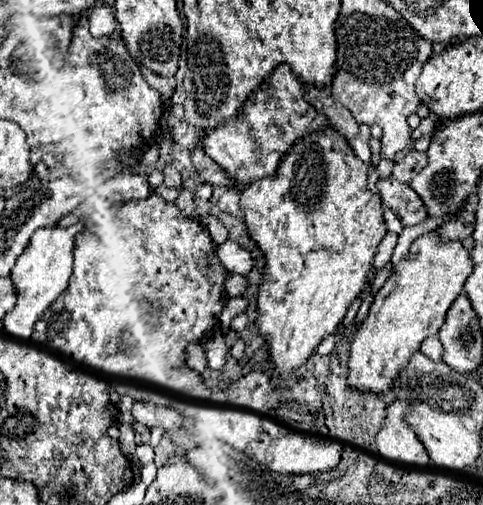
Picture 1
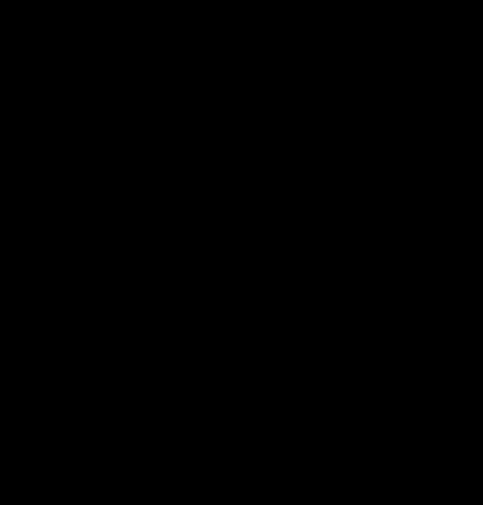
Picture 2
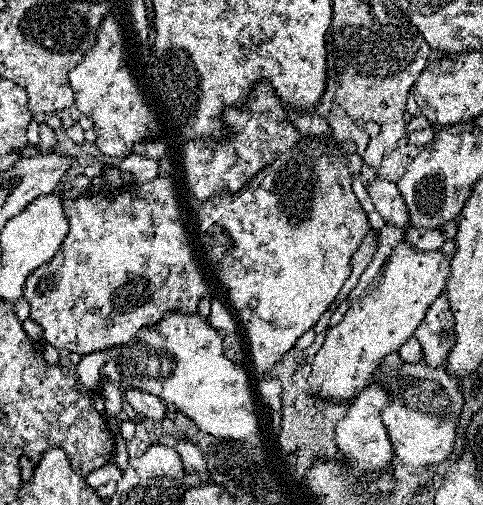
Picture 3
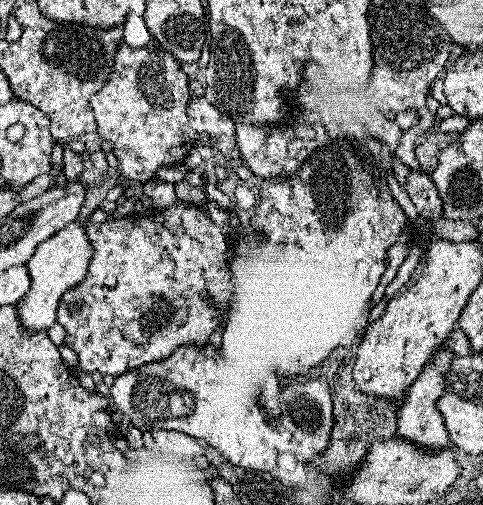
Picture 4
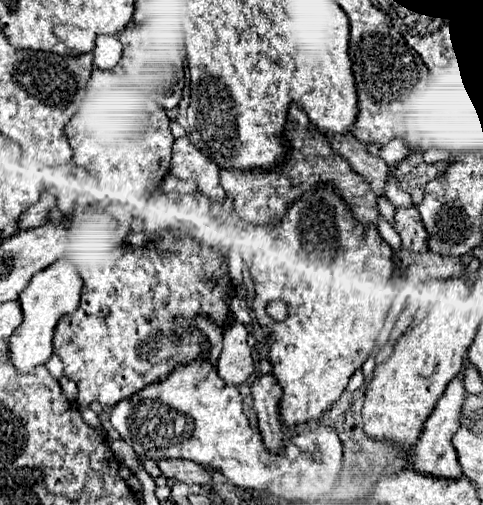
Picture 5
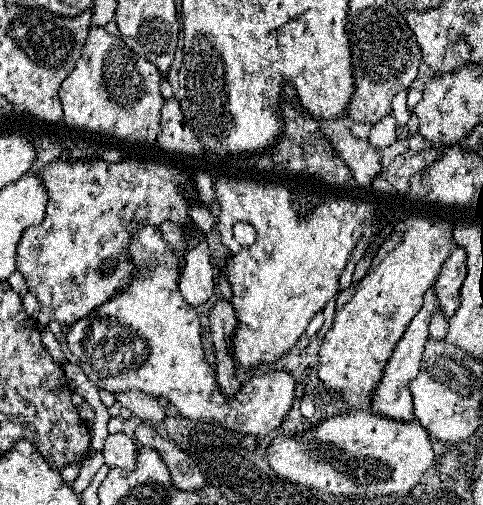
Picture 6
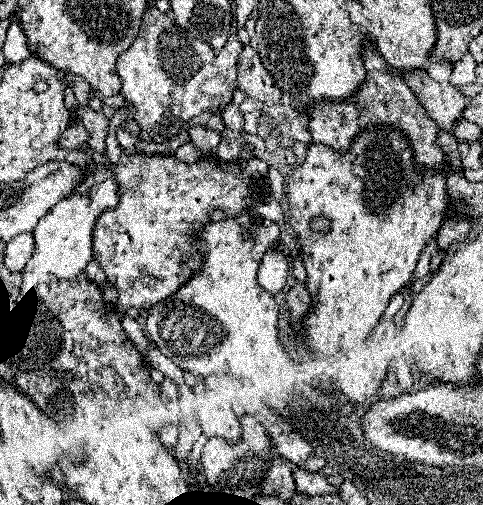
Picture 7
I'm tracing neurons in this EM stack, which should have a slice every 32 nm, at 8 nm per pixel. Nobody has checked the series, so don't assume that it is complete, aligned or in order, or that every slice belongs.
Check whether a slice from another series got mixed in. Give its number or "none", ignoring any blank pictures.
none

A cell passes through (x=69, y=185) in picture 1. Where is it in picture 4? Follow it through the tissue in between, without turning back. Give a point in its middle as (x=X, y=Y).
(x=12, y=242)

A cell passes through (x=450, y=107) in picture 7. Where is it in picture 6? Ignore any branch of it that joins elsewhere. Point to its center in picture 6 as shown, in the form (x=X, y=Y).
(x=364, y=163)

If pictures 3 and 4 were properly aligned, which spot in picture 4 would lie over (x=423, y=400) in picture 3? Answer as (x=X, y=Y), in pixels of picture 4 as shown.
(x=471, y=388)

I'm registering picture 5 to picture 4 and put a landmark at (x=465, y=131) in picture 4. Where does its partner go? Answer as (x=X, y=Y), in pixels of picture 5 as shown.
(x=449, y=162)

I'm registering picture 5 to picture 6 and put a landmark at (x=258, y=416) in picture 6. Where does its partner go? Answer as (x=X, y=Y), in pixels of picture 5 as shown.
(x=306, y=477)

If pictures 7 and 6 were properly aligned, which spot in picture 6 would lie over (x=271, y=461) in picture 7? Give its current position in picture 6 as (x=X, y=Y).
(x=170, y=494)

